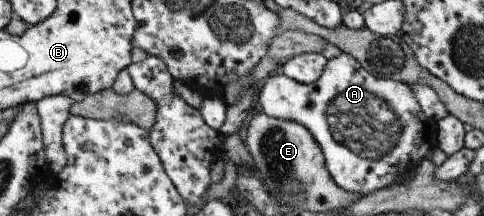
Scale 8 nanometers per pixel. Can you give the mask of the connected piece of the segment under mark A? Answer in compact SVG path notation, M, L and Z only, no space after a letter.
M346 52L329 60L322 76L310 84L297 83L278 71L259 86L258 94L262 113L300 123L310 131L322 149L334 182L348 192L368 195L384 189L392 185L398 175L416 170L427 152L438 148L437 121L424 114L411 86L368 73Z

